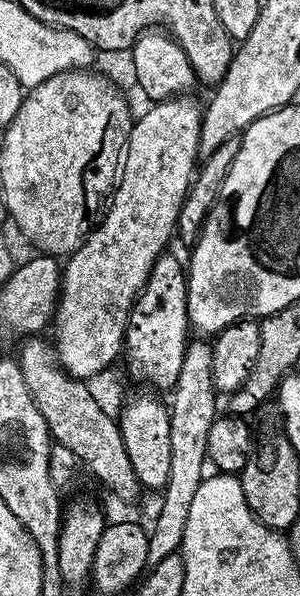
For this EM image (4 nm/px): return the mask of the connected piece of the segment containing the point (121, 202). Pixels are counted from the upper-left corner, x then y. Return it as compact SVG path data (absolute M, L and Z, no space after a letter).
M193 97L166 99L152 104L145 116L138 118L129 130L129 142L125 144L123 162L119 167L119 178L112 192L109 212L101 227L94 226L85 237L85 242L68 256L63 263L61 293L57 300L57 314L52 326L57 327L55 341L56 362L65 372L76 379L89 380L91 376L105 368L112 368L117 362L117 354L122 354L125 344L125 330L133 303L143 290L152 267L169 243L177 227L181 206L198 166L197 146L201 132L202 108L197 108Z

